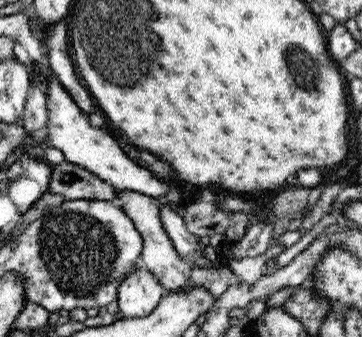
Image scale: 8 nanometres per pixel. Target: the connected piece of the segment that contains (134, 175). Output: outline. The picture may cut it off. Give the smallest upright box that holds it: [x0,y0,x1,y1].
[44,76,172,201]

